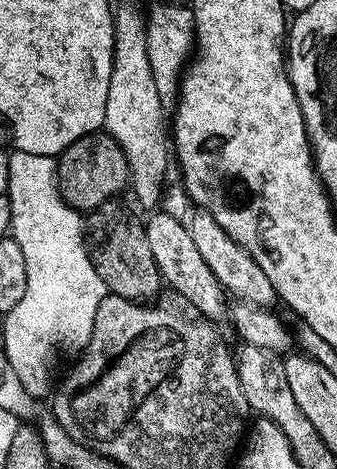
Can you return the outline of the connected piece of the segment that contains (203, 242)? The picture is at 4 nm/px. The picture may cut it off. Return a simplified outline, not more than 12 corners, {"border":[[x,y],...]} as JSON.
{"border":[[200,208],[181,223],[226,295],[273,308],[263,268]]}

